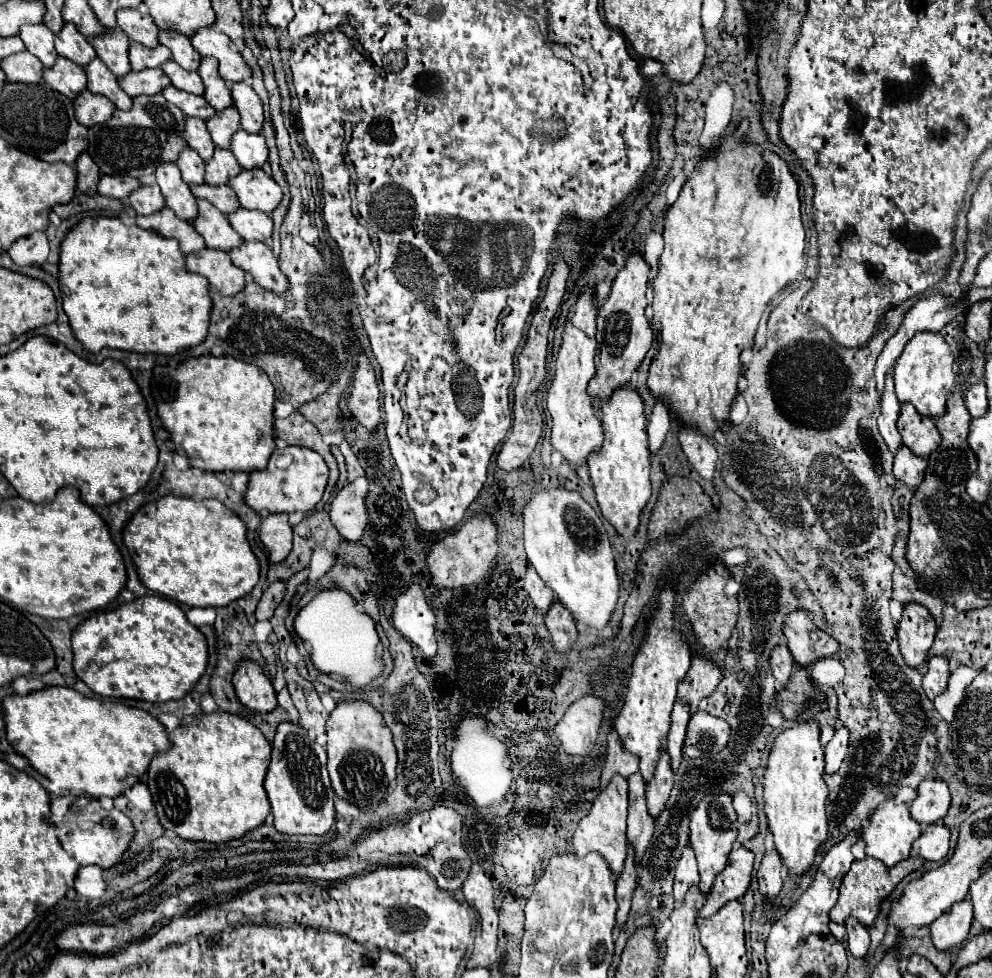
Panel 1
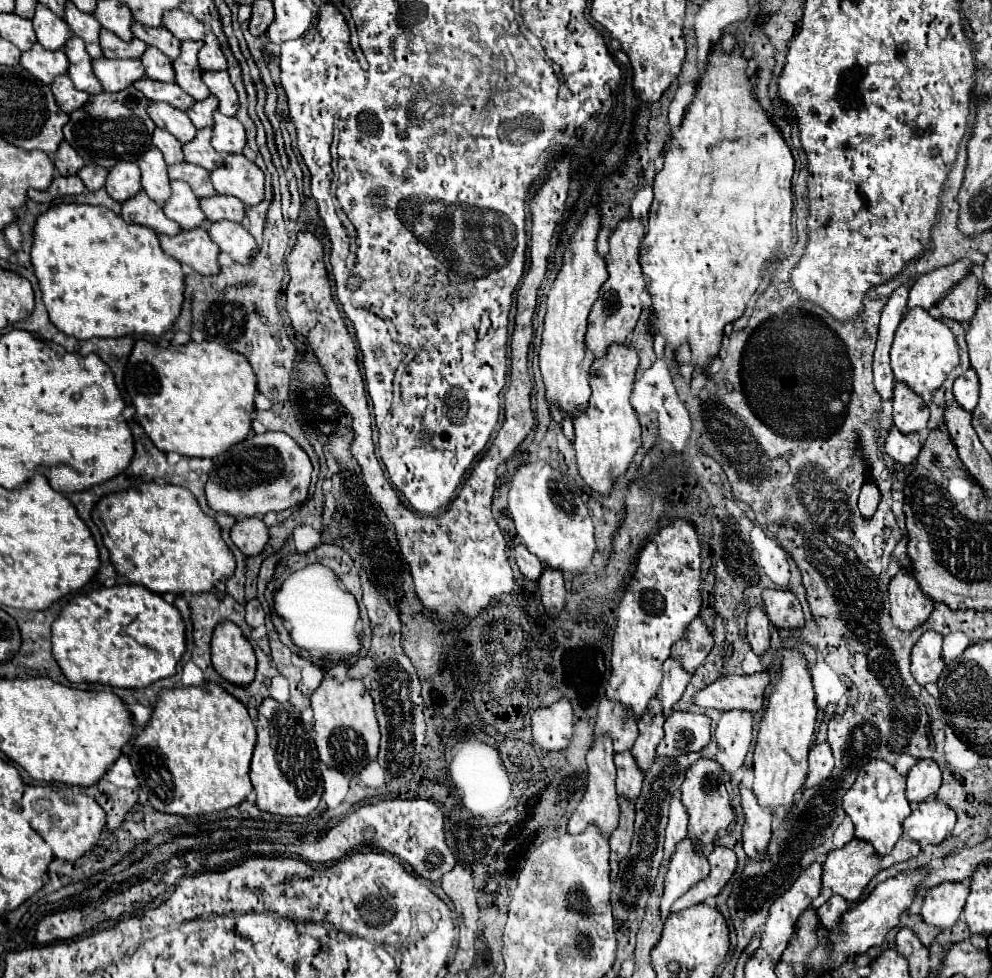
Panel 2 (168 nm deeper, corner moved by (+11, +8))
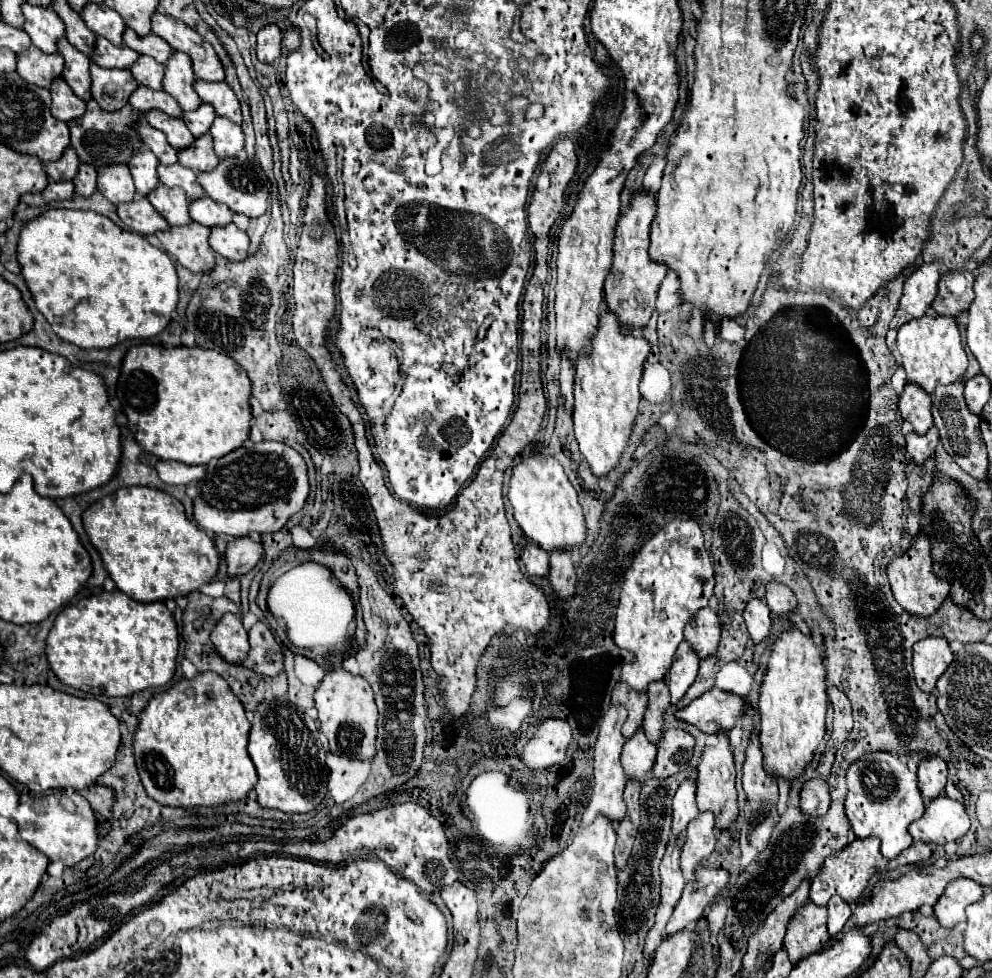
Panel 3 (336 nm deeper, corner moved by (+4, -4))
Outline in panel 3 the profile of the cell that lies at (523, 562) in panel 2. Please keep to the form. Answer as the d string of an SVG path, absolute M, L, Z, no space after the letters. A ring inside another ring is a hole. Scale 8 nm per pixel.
M528 543L524 547L524 553L520 555L520 559L530 577L546 577L548 575L548 553L542 551L538 545Z

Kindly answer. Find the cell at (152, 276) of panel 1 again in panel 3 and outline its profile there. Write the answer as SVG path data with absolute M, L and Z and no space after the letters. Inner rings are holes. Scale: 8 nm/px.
M48 209L46 213L38 215L36 219L28 221L20 233L20 241L18 241L18 261L22 267L22 275L34 295L36 307L38 311L48 319L48 323L52 325L54 333L68 341L78 345L80 349L108 349L114 347L126 339L150 339L156 337L158 333L162 333L168 323L172 321L172 311L178 305L178 275L176 275L176 267L172 263L172 259L160 251L158 247L150 245L150 241L134 231L126 231L122 227L118 227L114 221L110 221L104 215L98 215L94 211L74 211L74 209Z

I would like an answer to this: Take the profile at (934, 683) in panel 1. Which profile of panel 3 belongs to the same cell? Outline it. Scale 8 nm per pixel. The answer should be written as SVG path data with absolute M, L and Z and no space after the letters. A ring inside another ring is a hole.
M928 637L914 645L914 677L922 691L932 693L936 681L954 661L954 655L944 637Z

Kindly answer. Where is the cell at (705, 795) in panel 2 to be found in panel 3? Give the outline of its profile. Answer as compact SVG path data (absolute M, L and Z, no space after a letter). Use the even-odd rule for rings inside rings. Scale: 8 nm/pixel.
M718 733L718 743L708 745L702 753L702 759L698 763L698 777L696 777L696 805L700 813L714 813L716 817L716 829L724 831L738 819L738 803L736 803L736 789L734 789L734 759L730 753L730 745L724 733Z

